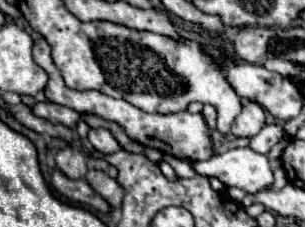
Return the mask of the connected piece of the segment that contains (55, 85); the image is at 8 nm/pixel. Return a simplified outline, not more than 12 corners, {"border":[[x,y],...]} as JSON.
{"border":[[43,38],[45,96],[123,126],[131,140],[201,162],[213,156],[201,114],[149,114],[97,90],[69,90]]}

